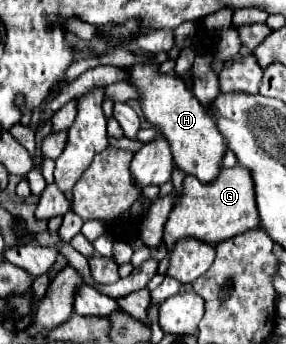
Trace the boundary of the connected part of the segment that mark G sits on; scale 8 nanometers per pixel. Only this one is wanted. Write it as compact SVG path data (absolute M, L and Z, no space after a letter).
M237 165L233 169L221 169L217 179L211 183L201 183L195 175L185 175L183 191L175 197L173 209L163 225L163 243L167 245L167 255L159 262L157 273L167 271L169 257L175 249L173 243L183 237L193 237L213 245L253 227L259 227L259 217L253 201L253 179L245 167Z

